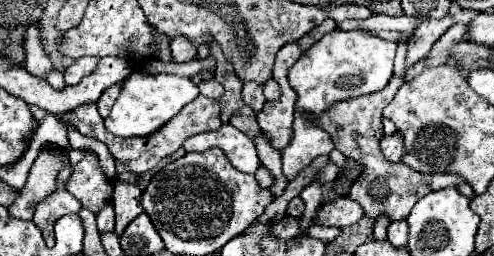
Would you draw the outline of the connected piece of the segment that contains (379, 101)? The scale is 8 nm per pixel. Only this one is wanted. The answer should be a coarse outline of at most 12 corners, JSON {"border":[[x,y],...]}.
{"border":[[404,84],[332,106],[316,124],[364,166],[346,198],[406,220],[426,194],[464,182],[384,158],[382,111]]}

